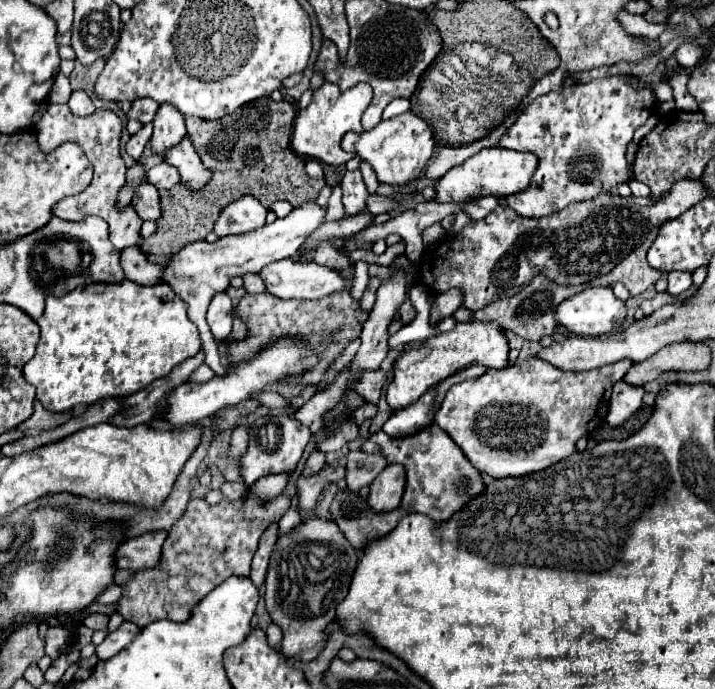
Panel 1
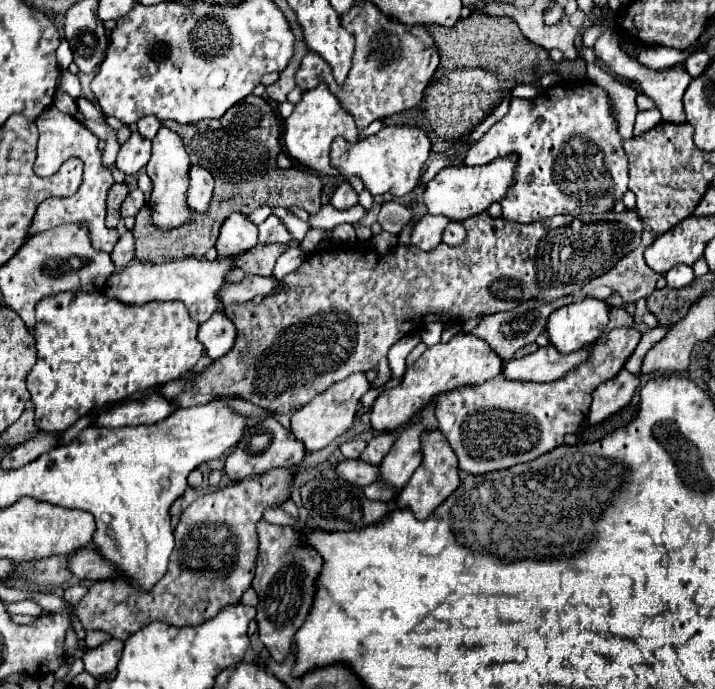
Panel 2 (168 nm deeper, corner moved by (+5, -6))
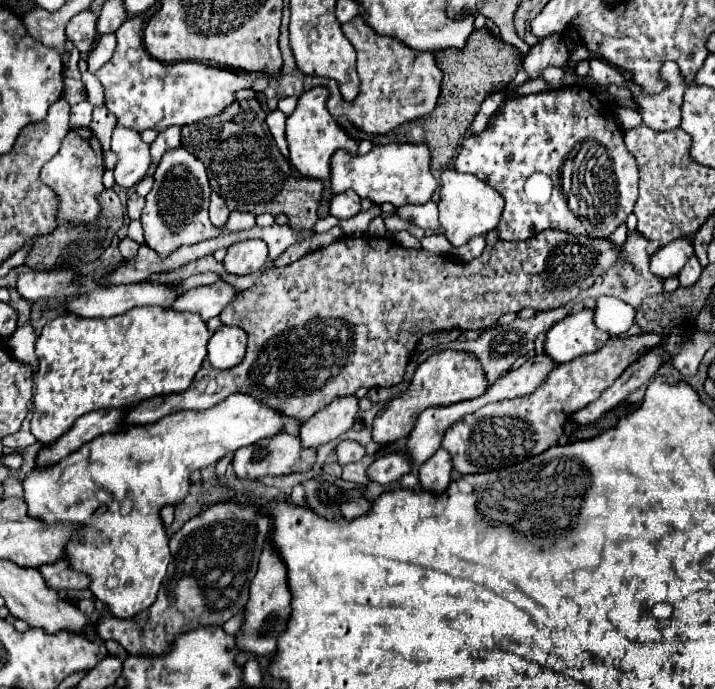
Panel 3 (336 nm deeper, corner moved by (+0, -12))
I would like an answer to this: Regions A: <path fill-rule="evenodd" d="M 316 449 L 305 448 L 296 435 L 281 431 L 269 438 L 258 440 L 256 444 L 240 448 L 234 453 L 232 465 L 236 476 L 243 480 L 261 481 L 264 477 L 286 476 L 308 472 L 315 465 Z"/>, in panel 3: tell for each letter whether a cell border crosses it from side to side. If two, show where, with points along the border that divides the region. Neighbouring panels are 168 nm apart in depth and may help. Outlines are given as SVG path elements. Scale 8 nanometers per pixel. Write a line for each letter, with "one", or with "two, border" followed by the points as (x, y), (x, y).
A: one

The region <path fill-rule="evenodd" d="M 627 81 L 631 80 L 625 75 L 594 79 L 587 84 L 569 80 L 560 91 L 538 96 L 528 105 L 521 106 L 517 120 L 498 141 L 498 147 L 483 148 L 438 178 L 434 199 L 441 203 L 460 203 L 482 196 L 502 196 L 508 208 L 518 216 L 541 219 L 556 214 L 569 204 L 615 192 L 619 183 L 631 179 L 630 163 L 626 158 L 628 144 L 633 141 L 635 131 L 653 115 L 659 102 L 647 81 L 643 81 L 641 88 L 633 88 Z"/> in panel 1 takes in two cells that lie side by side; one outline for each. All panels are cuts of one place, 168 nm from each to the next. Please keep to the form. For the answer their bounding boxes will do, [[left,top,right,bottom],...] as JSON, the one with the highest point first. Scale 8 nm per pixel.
[[498,75,659,219],[434,148,538,202]]

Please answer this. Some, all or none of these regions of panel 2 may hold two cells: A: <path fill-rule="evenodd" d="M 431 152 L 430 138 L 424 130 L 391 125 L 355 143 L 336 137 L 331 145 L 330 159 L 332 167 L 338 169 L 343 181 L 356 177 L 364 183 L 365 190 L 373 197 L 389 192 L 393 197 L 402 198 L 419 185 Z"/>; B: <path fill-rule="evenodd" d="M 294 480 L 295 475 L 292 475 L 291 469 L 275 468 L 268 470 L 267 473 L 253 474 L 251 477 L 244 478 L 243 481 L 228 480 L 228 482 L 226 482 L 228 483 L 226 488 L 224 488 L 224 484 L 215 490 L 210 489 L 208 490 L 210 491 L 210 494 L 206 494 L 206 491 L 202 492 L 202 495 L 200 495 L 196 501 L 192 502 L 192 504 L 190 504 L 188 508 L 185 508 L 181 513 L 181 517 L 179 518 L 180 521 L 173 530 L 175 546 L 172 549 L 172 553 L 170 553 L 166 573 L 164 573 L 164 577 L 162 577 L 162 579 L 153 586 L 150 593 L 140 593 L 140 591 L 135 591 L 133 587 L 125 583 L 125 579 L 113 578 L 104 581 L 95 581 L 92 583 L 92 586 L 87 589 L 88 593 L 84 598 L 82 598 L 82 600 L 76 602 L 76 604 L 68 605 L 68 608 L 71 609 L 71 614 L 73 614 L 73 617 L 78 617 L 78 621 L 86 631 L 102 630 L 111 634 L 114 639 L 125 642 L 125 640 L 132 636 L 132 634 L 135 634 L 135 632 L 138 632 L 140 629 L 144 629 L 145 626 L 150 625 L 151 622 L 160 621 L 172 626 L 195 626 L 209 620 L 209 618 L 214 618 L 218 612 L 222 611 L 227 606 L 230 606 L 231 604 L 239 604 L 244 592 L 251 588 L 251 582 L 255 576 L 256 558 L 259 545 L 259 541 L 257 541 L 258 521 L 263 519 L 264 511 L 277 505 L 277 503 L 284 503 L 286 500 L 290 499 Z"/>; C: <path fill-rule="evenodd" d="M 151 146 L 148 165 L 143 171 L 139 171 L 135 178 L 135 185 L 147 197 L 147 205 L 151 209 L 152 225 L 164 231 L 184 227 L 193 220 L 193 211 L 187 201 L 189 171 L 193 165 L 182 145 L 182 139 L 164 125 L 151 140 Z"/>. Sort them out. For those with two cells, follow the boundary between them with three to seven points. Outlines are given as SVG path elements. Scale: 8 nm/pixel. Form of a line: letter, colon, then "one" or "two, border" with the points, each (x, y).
A: one
B: one
C: two, border (144, 169), (151, 181), (151, 189), (148, 196)

